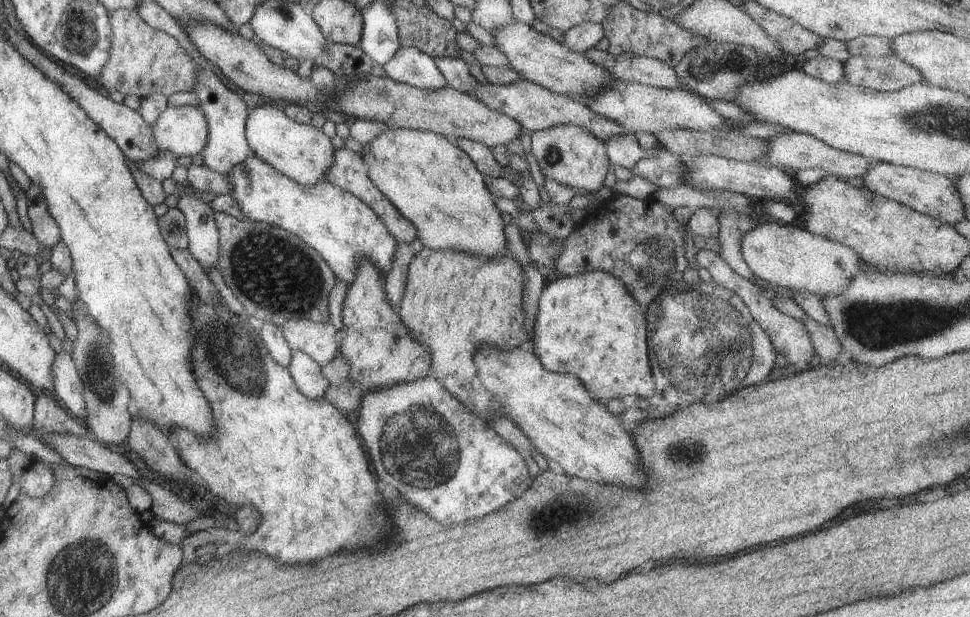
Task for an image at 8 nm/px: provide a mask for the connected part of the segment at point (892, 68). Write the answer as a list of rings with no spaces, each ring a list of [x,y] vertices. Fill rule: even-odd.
[[[894,53],[880,57],[851,55],[844,62],[844,74],[846,82],[880,92],[899,91],[924,81],[914,66],[902,62]]]

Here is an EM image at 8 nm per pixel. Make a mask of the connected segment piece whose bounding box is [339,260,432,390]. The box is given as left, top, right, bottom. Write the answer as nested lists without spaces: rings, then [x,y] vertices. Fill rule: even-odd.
[[[370,260],[358,262],[354,282],[347,288],[343,304],[343,327],[339,330],[339,354],[348,360],[350,378],[360,382],[364,390],[378,390],[398,382],[412,382],[412,380],[432,375],[430,350],[408,332],[408,328],[400,318],[399,310],[394,310],[394,306],[386,298],[384,283],[385,276]]]

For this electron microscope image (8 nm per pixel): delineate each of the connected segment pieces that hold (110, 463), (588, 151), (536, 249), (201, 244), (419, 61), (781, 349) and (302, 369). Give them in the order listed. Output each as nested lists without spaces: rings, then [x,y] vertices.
[[[52,432],[41,442],[58,453],[68,465],[102,472],[124,483],[141,478],[133,462],[94,441],[90,435],[78,438],[72,434]]]
[[[567,123],[531,132],[531,151],[545,180],[556,180],[558,184],[590,193],[598,192],[606,184],[606,174],[611,172],[606,145],[588,130]]]
[[[524,232],[520,233],[530,253],[530,260],[534,268],[538,269],[542,274],[545,282],[555,281],[559,278],[556,268],[554,268],[554,258],[560,256],[562,248],[564,248],[564,240],[558,238],[550,238],[544,232],[534,232],[530,236],[526,236]]]
[[[189,181],[182,184],[178,183],[178,185],[180,187],[177,187],[176,192],[174,192],[177,196],[176,206],[182,211],[186,219],[189,250],[192,252],[192,256],[200,262],[204,271],[208,272],[210,268],[217,266],[220,252],[220,234],[215,220],[216,211],[209,203],[205,203],[198,194],[194,193],[194,188]]]
[[[401,46],[382,68],[392,80],[422,90],[440,90],[448,86],[434,59],[416,47]]]
[[[704,249],[698,250],[696,252],[696,260],[699,266],[707,268],[708,272],[711,274],[711,278],[716,284],[720,284],[722,288],[732,290],[734,294],[738,295],[743,300],[752,318],[754,318],[754,320],[764,328],[764,332],[770,336],[770,340],[772,340],[772,344],[777,354],[784,354],[786,360],[790,364],[796,365],[799,370],[803,370],[806,365],[809,365],[808,363],[811,359],[814,359],[813,355],[816,352],[812,345],[812,340],[810,340],[808,329],[803,321],[796,320],[796,318],[786,316],[784,312],[780,312],[778,308],[774,306],[773,299],[767,291],[750,282],[750,280],[738,276],[738,274],[730,268],[730,264],[726,264],[724,258],[718,253]]]
[[[294,350],[291,353],[292,358],[288,370],[298,390],[312,400],[324,399],[330,382],[322,374],[323,366],[302,350]]]

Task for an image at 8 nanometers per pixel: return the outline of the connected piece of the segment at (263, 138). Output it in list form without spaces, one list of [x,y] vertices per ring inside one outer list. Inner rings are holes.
[[[266,104],[249,110],[245,126],[246,138],[252,154],[302,184],[314,186],[322,178],[326,179],[328,168],[334,164],[334,146],[322,129],[294,122],[282,109],[274,104]]]

